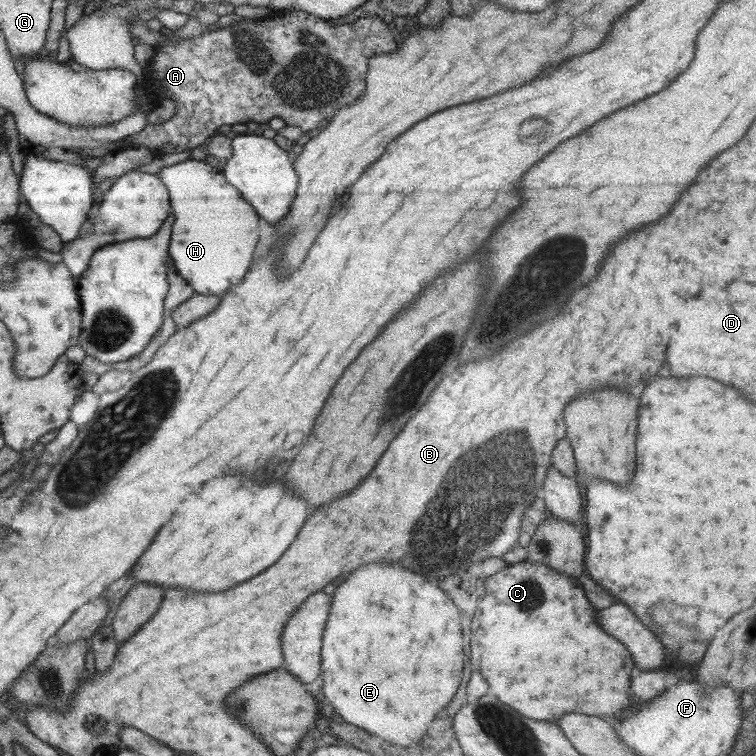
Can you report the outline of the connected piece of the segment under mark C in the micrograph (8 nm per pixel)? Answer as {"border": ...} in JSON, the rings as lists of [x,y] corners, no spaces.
{"border":[[[524,560],[507,564],[484,579],[485,594],[477,600],[478,613],[472,618],[472,628],[478,630],[477,640],[482,648],[480,674],[490,688],[489,694],[528,718],[550,723],[557,723],[556,718],[566,712],[582,712],[599,718],[618,716],[631,706],[629,687],[636,670],[632,655],[622,642],[598,626],[596,610],[578,578]]]}

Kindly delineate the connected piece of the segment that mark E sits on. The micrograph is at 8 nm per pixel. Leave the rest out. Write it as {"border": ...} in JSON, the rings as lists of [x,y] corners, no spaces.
{"border":[[[370,562],[350,572],[337,586],[322,633],[321,654],[324,701],[331,703],[337,716],[384,741],[414,748],[462,682],[464,636],[460,612],[452,598],[426,576],[414,574],[398,562]]]}

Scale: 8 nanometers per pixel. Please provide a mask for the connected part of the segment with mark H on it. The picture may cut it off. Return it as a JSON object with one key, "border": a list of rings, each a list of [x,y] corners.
{"border":[[[193,158],[171,166],[160,168],[158,177],[169,191],[169,201],[174,211],[174,223],[169,241],[169,257],[180,276],[198,294],[222,297],[230,286],[242,282],[250,264],[253,264],[256,242],[258,242],[258,214],[249,202],[244,201],[238,190],[225,180],[221,167]]]}

